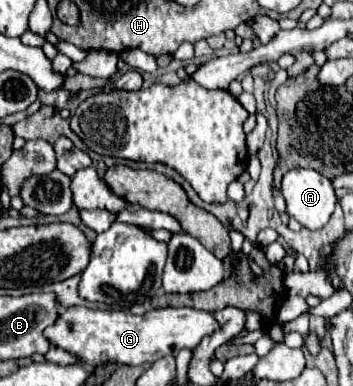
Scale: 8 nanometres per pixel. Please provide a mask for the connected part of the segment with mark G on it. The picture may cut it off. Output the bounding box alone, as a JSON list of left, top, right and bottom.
[44,307,220,367]

